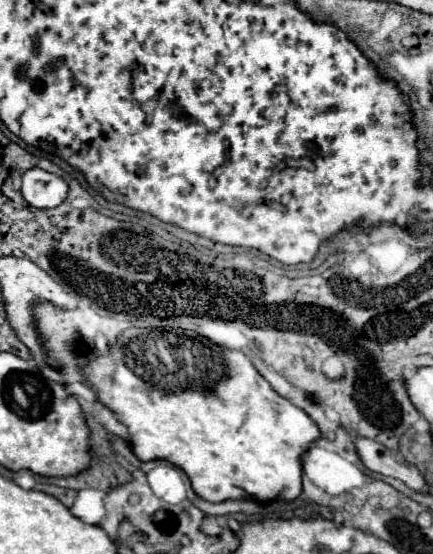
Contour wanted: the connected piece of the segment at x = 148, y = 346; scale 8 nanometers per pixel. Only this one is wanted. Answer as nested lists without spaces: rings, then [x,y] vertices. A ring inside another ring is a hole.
[[[131,327],[105,361],[93,363],[83,373],[99,401],[129,427],[133,453],[141,461],[165,459],[181,467],[201,499],[211,503],[239,499],[239,489],[257,501],[293,501],[301,495],[303,455],[321,431],[303,409],[283,399],[241,351],[223,349],[193,331]]]

